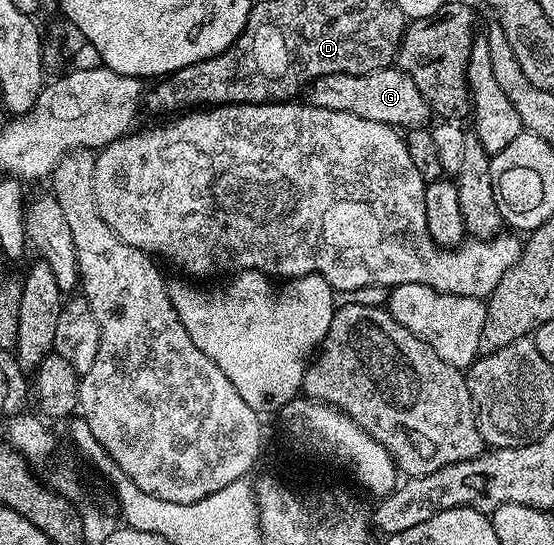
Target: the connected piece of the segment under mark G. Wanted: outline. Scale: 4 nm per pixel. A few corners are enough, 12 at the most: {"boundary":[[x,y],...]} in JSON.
{"boundary":[[398,67],[326,75],[309,105],[400,131],[427,126],[428,101]]}

